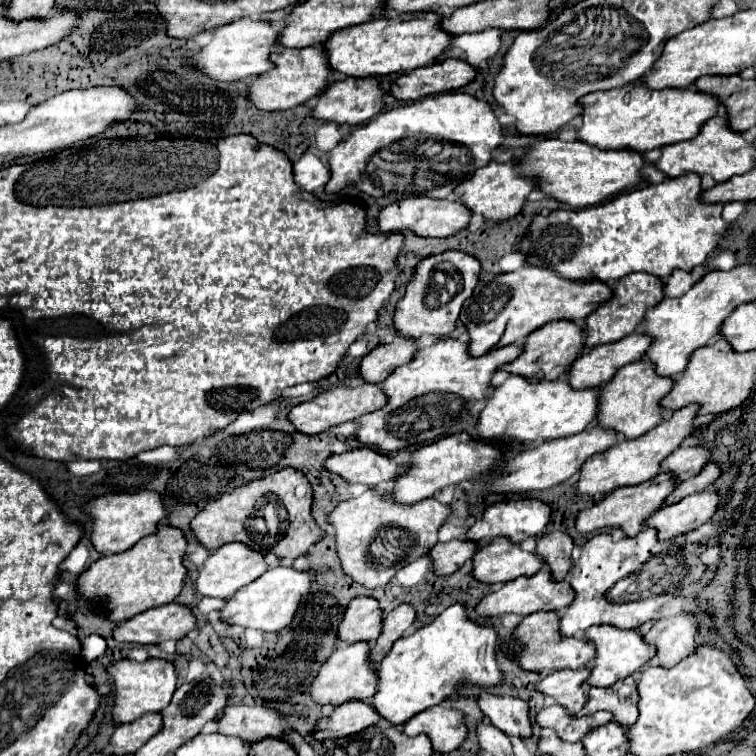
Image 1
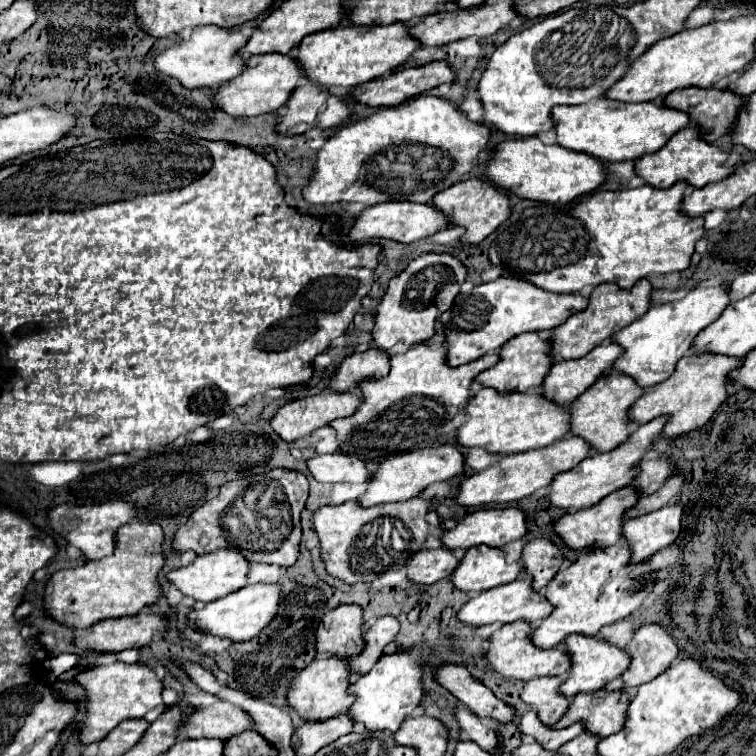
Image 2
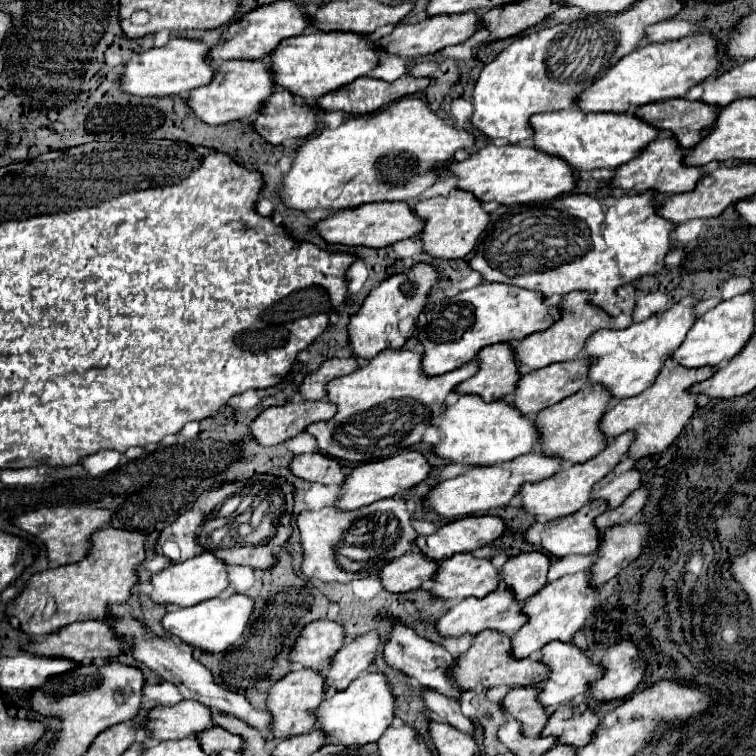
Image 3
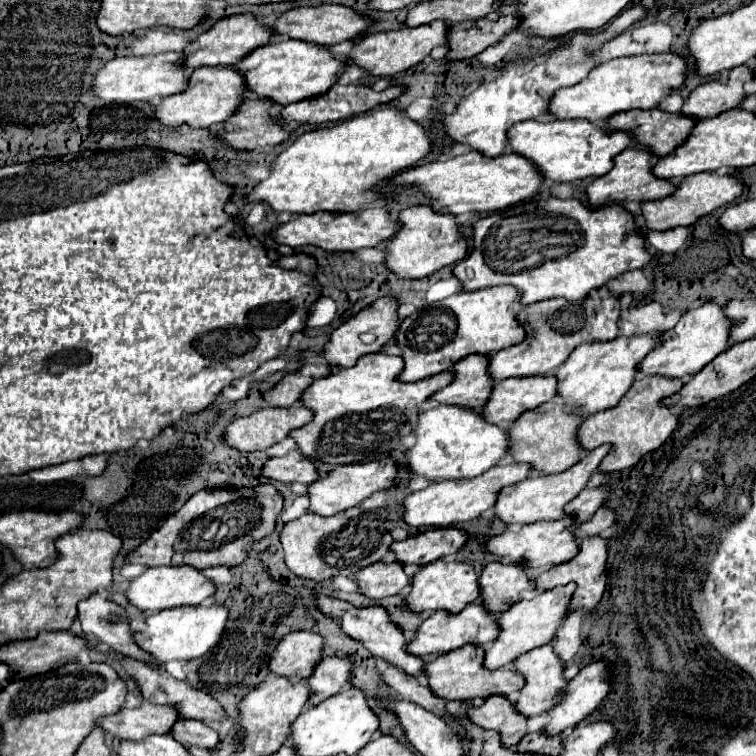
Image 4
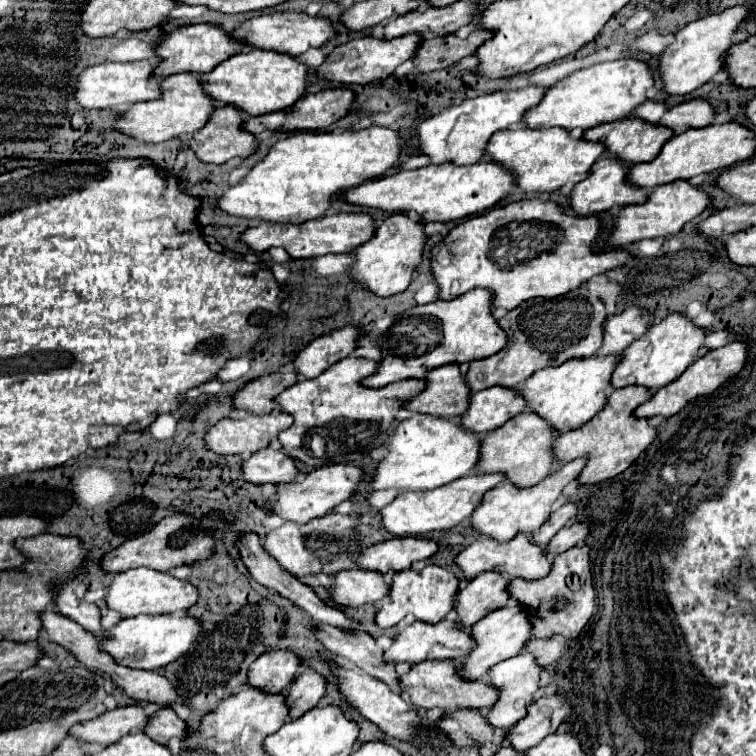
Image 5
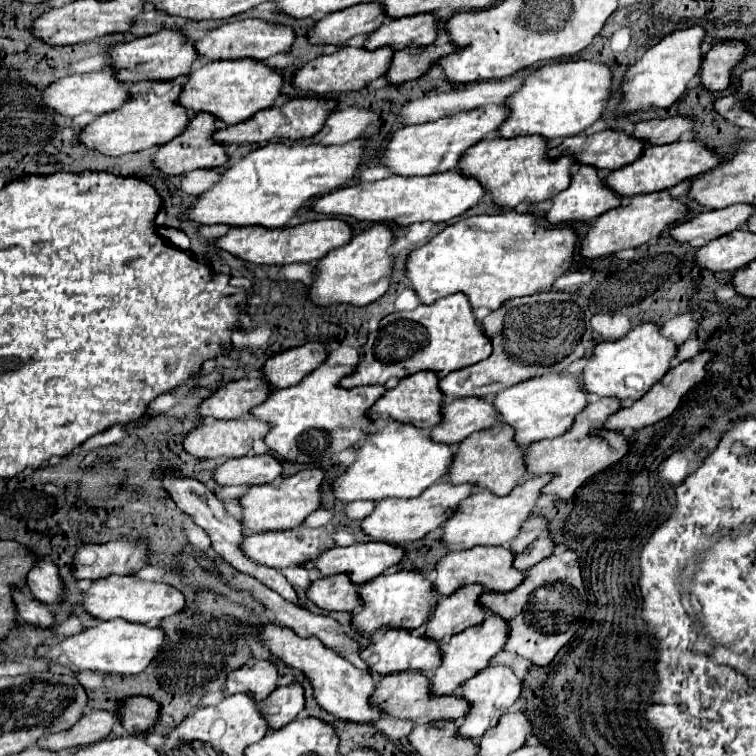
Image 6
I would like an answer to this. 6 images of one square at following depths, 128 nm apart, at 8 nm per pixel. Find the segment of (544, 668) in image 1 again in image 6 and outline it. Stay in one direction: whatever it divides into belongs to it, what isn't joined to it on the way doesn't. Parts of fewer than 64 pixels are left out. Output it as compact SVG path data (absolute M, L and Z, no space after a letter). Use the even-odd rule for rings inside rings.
M396 672L392 676L384 676L384 680L374 690L374 704L380 704L388 716L406 718L416 722L434 722L434 720L460 720L468 714L468 700L460 700L460 696L432 696L432 688L428 688L428 676L424 672Z

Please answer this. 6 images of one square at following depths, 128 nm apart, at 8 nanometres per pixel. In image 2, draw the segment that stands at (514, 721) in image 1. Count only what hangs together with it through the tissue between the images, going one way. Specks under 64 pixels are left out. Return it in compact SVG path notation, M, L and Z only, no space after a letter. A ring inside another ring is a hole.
M446 664L436 672L438 682L448 688L466 708L470 708L480 718L492 718L500 724L508 724L514 720L516 708L496 698L490 688L470 676L466 666Z

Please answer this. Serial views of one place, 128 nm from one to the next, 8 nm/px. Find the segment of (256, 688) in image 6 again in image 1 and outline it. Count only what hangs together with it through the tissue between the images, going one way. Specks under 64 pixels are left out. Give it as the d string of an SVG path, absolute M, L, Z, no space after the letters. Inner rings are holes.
M370 596L354 598L348 604L344 612L344 620L338 628L340 640L374 642L376 636L380 636L380 620L382 620L382 610L376 598Z

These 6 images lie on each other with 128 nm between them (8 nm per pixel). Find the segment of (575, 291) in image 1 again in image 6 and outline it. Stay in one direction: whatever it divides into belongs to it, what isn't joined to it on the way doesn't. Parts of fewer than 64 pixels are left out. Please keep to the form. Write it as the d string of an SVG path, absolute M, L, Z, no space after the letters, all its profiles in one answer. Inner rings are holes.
M452 294L426 306L420 304L412 312L394 312L380 320L378 338L370 332L364 346L364 360L358 364L356 372L342 378L342 388L370 386L370 384L392 384L404 376L412 376L420 370L434 370L438 374L448 374L466 366L472 366L492 354L492 342L484 336L480 324L474 318L468 296Z

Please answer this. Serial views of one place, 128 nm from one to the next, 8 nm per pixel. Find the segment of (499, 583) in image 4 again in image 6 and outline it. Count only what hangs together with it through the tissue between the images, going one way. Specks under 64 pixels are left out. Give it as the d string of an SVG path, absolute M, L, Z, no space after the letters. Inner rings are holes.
M480 584L476 586L464 586L458 588L454 594L444 596L432 614L432 620L426 624L426 634L438 642L448 640L450 636L480 624L486 614L490 614L484 604L480 604L484 588Z

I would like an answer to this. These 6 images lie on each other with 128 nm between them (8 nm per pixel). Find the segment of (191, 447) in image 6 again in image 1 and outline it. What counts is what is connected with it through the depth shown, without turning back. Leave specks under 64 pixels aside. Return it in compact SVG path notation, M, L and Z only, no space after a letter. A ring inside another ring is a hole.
M366 382L366 384L354 386L354 388L338 386L338 388L320 392L316 398L312 398L308 402L302 402L302 404L294 406L288 418L292 420L292 424L300 432L304 432L304 434L320 434L320 432L330 430L332 426L338 426L338 424L354 420L354 418L358 418L362 414L380 410L384 406L384 402L388 402L388 396L384 396L384 390L380 386L376 386L376 384L368 384Z

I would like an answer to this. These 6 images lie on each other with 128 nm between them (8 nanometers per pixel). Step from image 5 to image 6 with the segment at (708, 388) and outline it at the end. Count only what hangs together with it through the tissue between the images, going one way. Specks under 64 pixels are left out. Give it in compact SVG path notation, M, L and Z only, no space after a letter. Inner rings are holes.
M706 350L706 352L700 352L698 356L682 362L682 364L674 366L674 368L662 378L662 382L658 382L656 386L652 386L652 390L646 392L640 400L632 402L630 406L626 406L626 408L622 408L620 412L612 414L612 416L608 418L608 422L606 422L606 428L610 428L610 430L626 430L626 428L628 428L628 430L640 430L640 428L644 428L644 426L650 426L650 424L656 424L656 422L668 418L668 416L678 408L680 400L682 400L694 386L698 386L700 382L704 382L706 374L708 374L706 366L714 360L714 356L716 356L714 352L708 352L708 350Z

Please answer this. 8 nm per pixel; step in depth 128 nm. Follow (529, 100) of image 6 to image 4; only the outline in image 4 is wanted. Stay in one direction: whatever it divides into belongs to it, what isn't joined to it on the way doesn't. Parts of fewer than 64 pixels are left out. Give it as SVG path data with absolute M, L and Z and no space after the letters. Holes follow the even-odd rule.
M676 52L614 58L594 68L582 82L570 88L560 88L550 102L550 112L554 112L558 118L586 118L590 122L600 122L612 118L616 112L656 108L670 92L684 84L686 74L688 60Z

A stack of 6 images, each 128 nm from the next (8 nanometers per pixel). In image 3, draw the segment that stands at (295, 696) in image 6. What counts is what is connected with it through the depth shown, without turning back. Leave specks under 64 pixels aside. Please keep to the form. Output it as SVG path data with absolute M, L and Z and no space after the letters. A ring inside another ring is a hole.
M376 630L356 636L352 642L334 656L330 670L326 670L326 686L336 686L336 690L344 690L360 672L372 668L376 650L380 648L382 640Z

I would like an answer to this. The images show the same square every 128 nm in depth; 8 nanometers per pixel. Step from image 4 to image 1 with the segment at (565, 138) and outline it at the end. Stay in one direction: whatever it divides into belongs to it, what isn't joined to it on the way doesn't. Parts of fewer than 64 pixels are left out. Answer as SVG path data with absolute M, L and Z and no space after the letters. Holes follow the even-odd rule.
M642 82L624 84L620 88L592 92L580 100L584 104L582 128L578 138L604 150L632 148L648 152L682 140L692 140L700 132L700 124L716 116L722 108L720 100L708 96L708 92L696 92L696 88L662 88L650 90Z

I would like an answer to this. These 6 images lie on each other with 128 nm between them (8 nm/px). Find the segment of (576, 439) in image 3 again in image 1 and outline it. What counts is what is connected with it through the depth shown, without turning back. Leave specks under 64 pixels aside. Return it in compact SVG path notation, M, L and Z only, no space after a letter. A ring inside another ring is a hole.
M642 358L638 362L632 362L624 366L616 376L602 386L600 390L600 412L598 422L604 428L616 428L626 438L636 438L648 432L648 428L654 428L664 418L662 400L672 390L674 378L660 376L654 372L654 364L648 358Z

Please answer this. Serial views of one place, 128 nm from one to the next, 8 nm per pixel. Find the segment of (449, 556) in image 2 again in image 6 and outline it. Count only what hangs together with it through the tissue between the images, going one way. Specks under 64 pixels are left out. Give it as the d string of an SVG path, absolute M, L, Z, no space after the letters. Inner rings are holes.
M336 574L316 580L308 588L308 598L324 608L324 610L342 610L342 612L354 612L360 608L360 586L352 584L348 576Z

